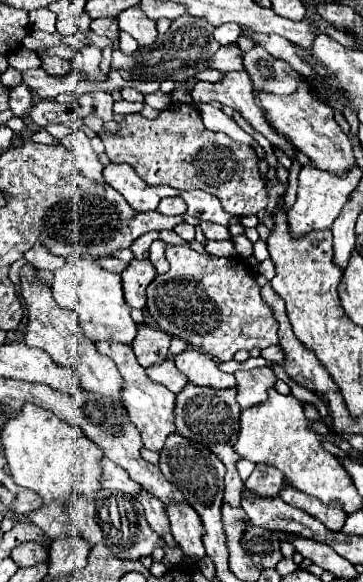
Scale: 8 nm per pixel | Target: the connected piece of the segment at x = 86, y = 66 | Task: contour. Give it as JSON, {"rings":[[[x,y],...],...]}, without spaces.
{"rings":[[[86,45],[82,47],[76,57],[74,57],[74,63],[72,63],[80,73],[86,75],[88,81],[106,81],[106,73],[102,73],[102,69],[98,67],[100,65],[100,53],[94,45]]]}

